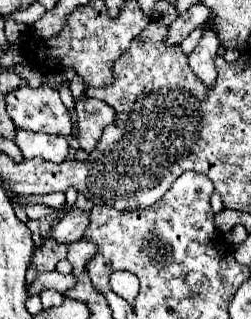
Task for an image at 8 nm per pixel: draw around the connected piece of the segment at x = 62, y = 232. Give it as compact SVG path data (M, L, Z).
M68 210L68 214L64 214L62 222L58 222L52 228L52 238L60 244L72 244L78 238L84 236L86 224L90 224L90 212L82 212L82 210Z

